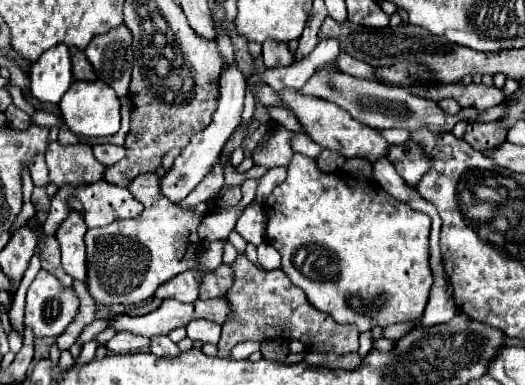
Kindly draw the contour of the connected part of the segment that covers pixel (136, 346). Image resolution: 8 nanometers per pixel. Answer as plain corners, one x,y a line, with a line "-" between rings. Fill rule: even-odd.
118,332
108,344
106,348
112,354
124,354
124,352
140,352
142,349
148,349
150,346
150,338
144,336
134,336
130,332

